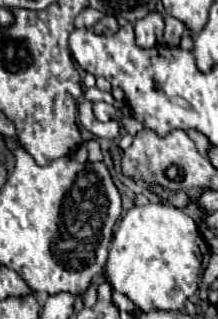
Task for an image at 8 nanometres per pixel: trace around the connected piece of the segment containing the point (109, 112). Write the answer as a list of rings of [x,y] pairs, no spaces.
[[[96,102],[96,104],[94,104],[94,116],[96,116],[100,122],[108,122],[108,120],[112,120],[112,118],[118,116],[118,110],[116,110],[112,104]]]

